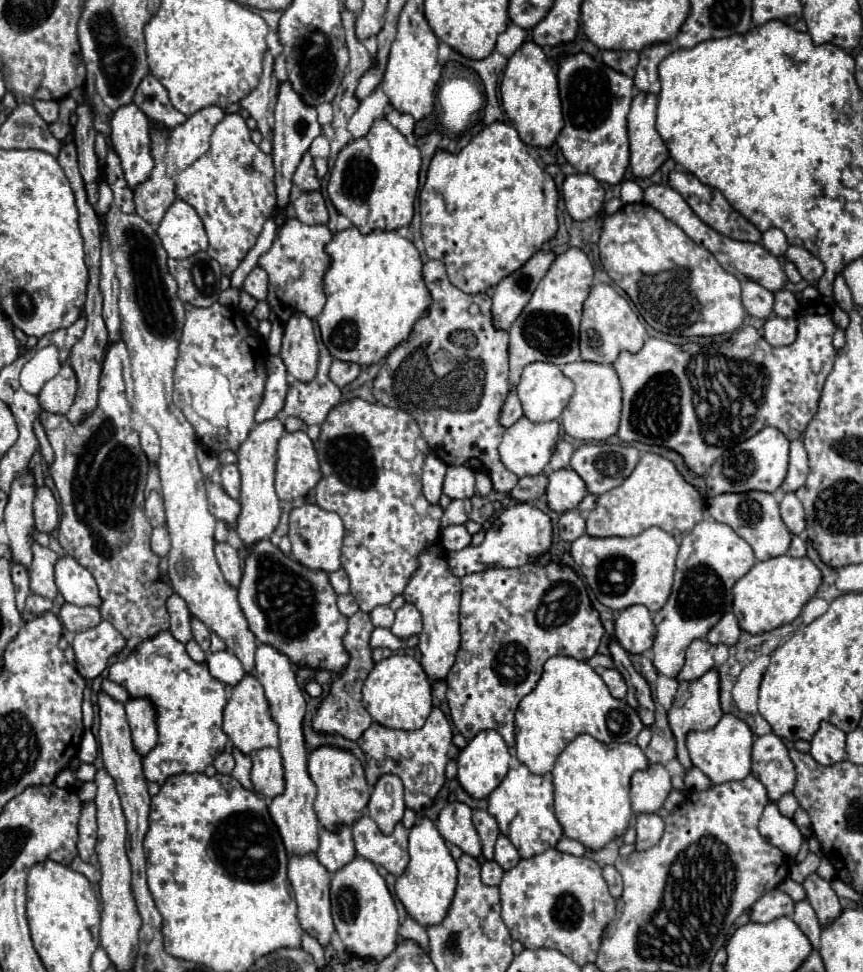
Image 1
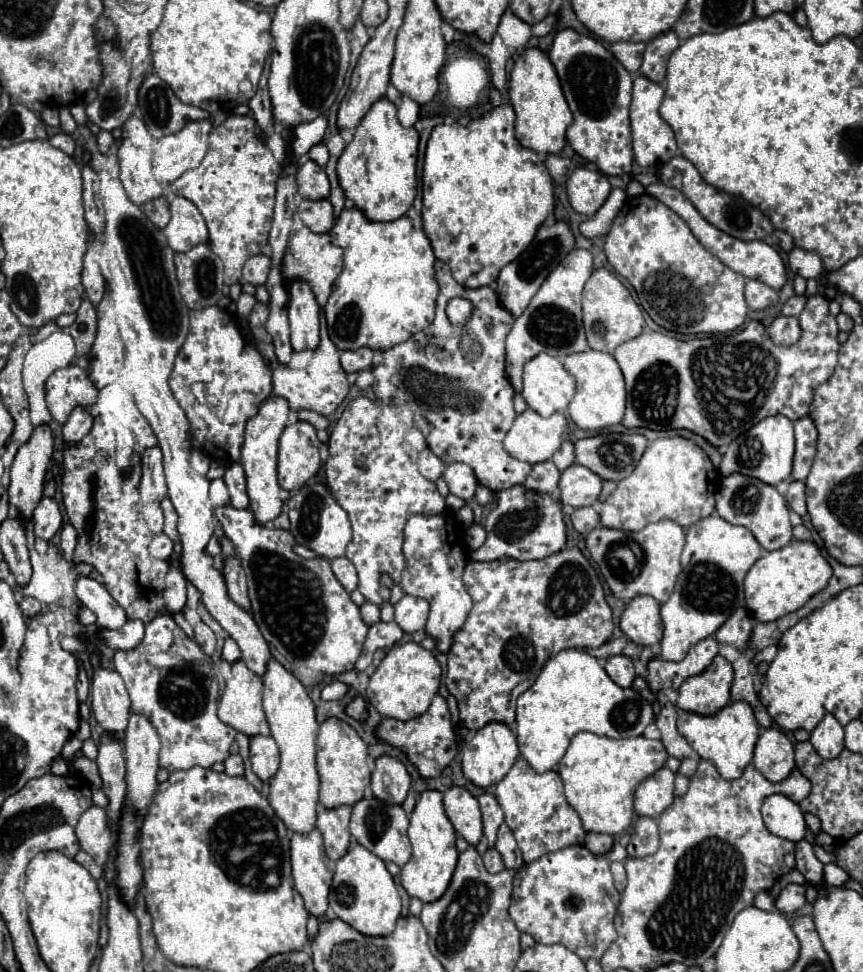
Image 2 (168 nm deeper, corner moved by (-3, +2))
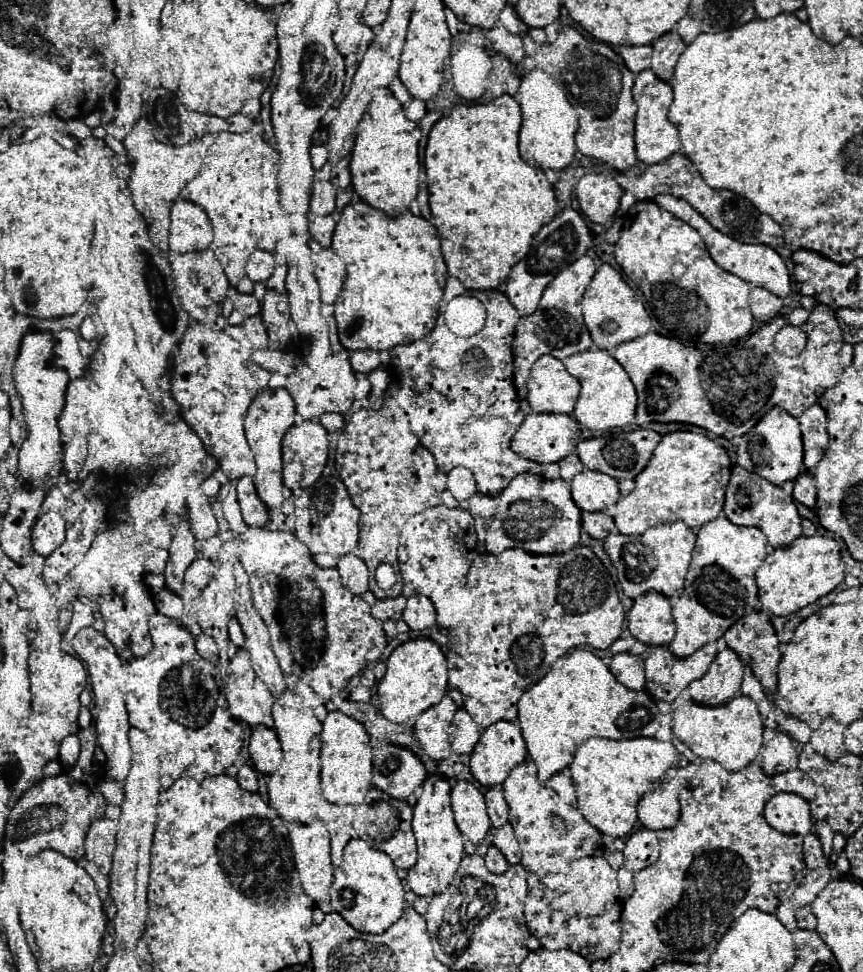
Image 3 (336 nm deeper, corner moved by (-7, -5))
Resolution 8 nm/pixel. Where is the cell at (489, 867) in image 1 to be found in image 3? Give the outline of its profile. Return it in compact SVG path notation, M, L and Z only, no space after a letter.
M494 845L488 849L484 861L486 861L486 867L490 869L490 873L494 873L494 875L500 875L500 873L504 873L510 867L508 861L506 861L506 857L502 857L500 849L496 849Z

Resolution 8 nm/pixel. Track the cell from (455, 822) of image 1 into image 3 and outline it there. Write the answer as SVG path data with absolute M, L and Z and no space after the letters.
M466 781L454 785L450 795L452 795L452 809L458 829L462 831L466 841L478 845L490 831L484 795L472 783Z

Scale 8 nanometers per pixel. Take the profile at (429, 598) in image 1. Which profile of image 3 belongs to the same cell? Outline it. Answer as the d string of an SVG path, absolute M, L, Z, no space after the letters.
M444 505L430 507L404 525L400 533L398 549L398 571L404 581L402 597L424 595L436 609L438 627L454 629L462 623L466 613L472 609L466 579L476 549L477 534L474 517L464 509L448 509Z

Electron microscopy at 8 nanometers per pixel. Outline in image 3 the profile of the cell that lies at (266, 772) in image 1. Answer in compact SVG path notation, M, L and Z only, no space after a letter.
M256 727L248 741L248 753L254 759L254 767L262 775L272 775L282 763L280 741L272 729Z

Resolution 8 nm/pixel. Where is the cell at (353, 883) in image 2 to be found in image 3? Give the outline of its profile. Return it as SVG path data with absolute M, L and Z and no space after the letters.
M352 839L346 845L344 859L336 867L334 883L328 891L332 907L360 933L384 933L404 911L404 887L396 875L396 867L386 853L370 849L366 841Z

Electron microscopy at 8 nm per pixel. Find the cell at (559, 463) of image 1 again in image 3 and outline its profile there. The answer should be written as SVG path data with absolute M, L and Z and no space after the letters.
M574 453L566 455L566 457L558 463L558 467L560 467L560 479L564 479L564 481L570 481L576 473L582 471L582 463L578 461L578 457L576 457Z

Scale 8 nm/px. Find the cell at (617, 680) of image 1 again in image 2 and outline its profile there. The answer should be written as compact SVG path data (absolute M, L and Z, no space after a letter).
M618 654L618 656L610 656L608 662L606 662L606 672L608 676L622 688L630 688L634 678L636 678L636 672L634 672L634 662L632 658L624 656L624 654Z

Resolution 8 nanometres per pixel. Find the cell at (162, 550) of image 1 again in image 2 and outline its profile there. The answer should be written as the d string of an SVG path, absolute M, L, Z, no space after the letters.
M158 534L152 538L150 546L148 546L148 552L152 558L162 558L162 560L170 560L172 556L172 540L166 536L166 534Z

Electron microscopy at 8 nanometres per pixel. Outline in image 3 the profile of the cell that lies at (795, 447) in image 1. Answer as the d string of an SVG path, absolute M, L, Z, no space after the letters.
M810 405L800 417L798 417L800 433L802 433L802 465L806 471L812 471L824 449L828 447L828 433L826 433L826 413L820 409L820 405Z

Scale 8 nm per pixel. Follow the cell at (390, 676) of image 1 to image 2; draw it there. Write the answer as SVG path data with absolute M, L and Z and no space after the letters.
M418 642L396 644L388 650L382 664L372 674L366 698L382 716L396 720L410 720L428 710L432 698L440 688L440 676L442 670L434 652L422 648Z

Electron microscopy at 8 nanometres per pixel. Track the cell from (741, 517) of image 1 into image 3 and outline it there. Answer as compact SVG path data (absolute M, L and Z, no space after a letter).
M736 465L732 467L732 477L726 485L726 501L722 513L732 525L750 525L760 529L772 549L786 547L800 537L800 519L792 499L786 493L782 493L782 489L778 489L776 485L760 477L754 477L754 473L748 473Z

